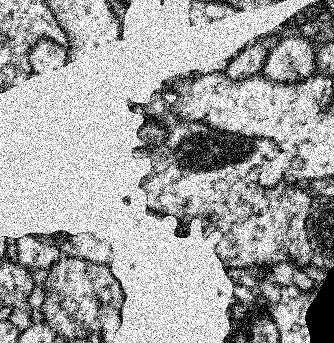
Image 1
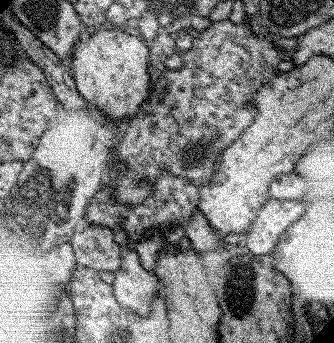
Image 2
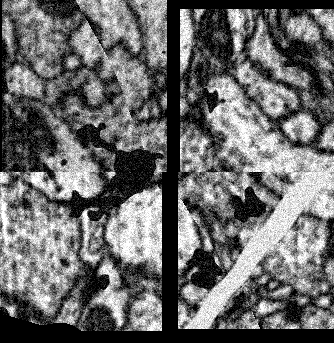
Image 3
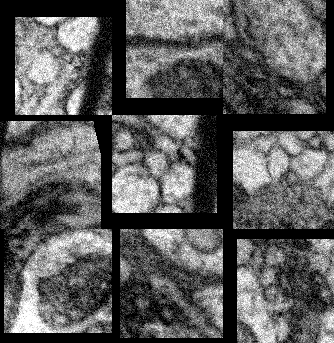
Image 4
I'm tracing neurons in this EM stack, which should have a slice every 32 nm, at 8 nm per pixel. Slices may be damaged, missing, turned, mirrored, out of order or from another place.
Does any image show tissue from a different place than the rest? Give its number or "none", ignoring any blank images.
4

